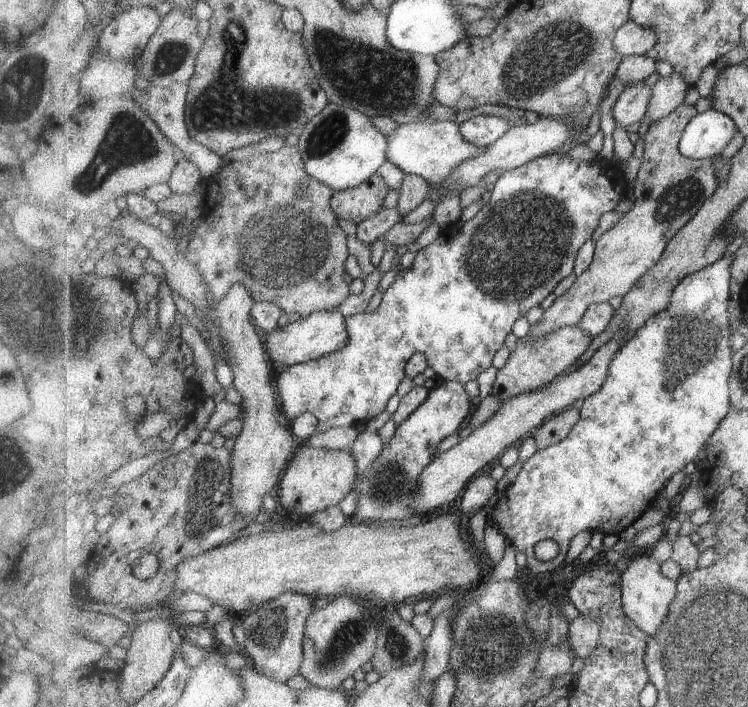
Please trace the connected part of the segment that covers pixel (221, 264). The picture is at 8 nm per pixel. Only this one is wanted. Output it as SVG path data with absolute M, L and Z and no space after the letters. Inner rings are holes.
M284 145L278 151L262 152L237 162L228 161L227 166L225 164L223 170L219 171L217 182L220 184L223 199L219 204L215 205L214 208L207 208L207 210L205 210L205 216L203 216L201 224L199 224L196 230L193 230L189 244L185 249L187 258L189 258L191 264L197 266L197 270L199 270L201 276L203 276L203 280L207 282L209 300L211 300L211 302L217 303L223 300L235 284L244 284L249 289L249 292L251 292L255 301L269 301L275 303L286 313L291 312L291 314L298 314L299 318L307 318L314 312L331 312L349 298L351 288L349 288L350 282L347 282L345 262L347 262L347 258L349 258L350 247L348 236L343 232L343 228L339 226L338 216L331 206L331 200L335 190L327 186L327 184L315 180L315 178L307 172L306 164L298 145Z

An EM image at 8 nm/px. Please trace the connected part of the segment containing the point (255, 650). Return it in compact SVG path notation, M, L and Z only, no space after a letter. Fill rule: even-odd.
M286 592L269 602L260 604L243 622L248 640L242 645L242 652L252 660L263 676L279 682L287 682L297 676L303 664L303 641L306 639L306 624L314 611L314 599L298 592Z

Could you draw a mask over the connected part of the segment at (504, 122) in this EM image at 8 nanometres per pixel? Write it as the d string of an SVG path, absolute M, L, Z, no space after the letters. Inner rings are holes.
M477 115L473 120L460 123L463 138L479 146L494 145L514 127L511 120L493 115Z

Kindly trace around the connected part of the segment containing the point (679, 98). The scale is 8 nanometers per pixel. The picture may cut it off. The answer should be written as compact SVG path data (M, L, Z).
M679 72L658 79L652 86L654 95L651 96L650 110L646 114L651 123L677 110L685 102L689 87L689 82Z

